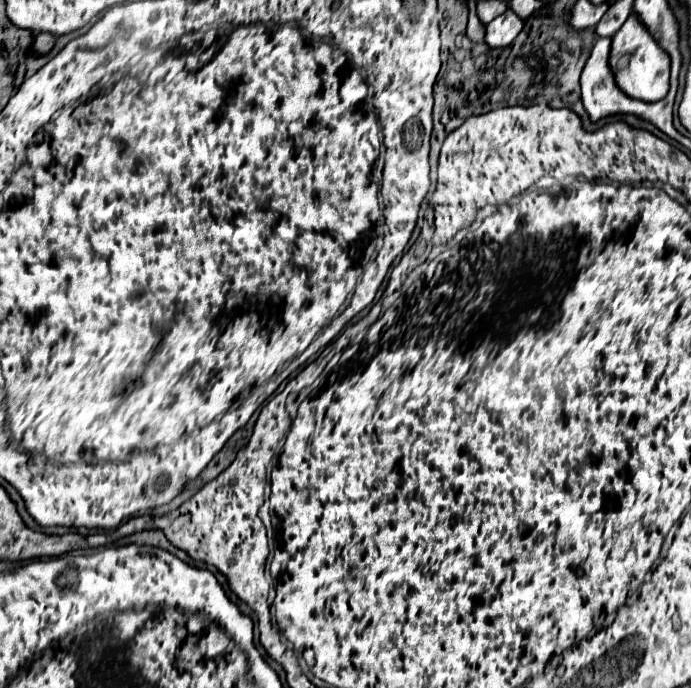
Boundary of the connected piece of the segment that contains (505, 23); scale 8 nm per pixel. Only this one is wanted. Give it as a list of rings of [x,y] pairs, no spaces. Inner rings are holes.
[[[508,9],[504,15],[496,17],[492,23],[486,25],[484,43],[488,45],[488,49],[508,47],[518,37],[518,33],[522,31],[525,23],[524,19],[520,19],[514,11]]]

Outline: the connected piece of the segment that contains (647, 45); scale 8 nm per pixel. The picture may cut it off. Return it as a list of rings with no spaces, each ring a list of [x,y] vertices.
[[[630,15],[626,19],[626,23],[620,27],[620,31],[612,37],[608,65],[610,65],[610,71],[612,71],[612,75],[616,79],[616,85],[630,99],[654,103],[654,101],[664,99],[664,95],[668,93],[670,59],[658,47],[658,43],[652,39],[648,29],[638,21],[636,15]]]

